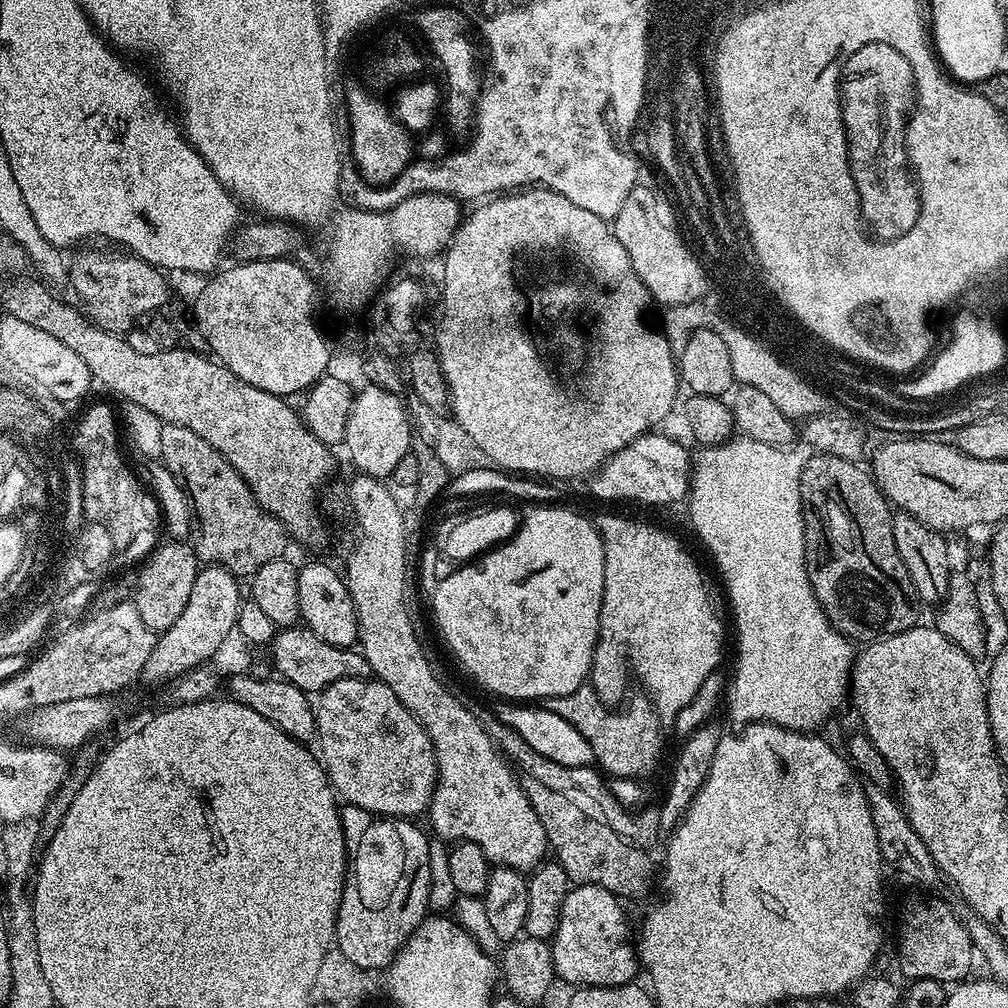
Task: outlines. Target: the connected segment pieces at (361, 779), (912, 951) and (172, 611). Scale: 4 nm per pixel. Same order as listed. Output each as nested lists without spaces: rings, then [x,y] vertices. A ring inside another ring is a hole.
[[[347,676],[344,680],[333,680],[315,705],[316,736],[320,740],[318,756],[341,801],[358,806],[378,816],[414,818],[427,809],[436,788],[437,764],[433,744],[425,728],[402,705],[394,690],[375,678]]]
[[[929,896],[924,900],[916,900],[907,904],[900,920],[900,932],[898,934],[898,966],[909,981],[932,980],[943,984],[956,984],[969,977],[974,961],[974,949],[972,940],[966,934],[965,928],[958,918],[955,918],[951,905],[941,897]]]
[[[182,540],[169,541],[158,547],[143,566],[136,590],[132,592],[132,603],[138,610],[139,617],[153,632],[159,634],[174,624],[182,614],[194,588],[194,578],[200,569],[200,563],[189,543]]]

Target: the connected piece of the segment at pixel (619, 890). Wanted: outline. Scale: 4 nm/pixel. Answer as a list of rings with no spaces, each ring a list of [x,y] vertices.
[[[525,775],[522,783],[530,806],[534,806],[534,814],[538,814],[538,822],[542,822],[546,830],[549,849],[556,851],[555,863],[566,870],[573,885],[602,886],[602,890],[610,890],[618,898],[644,896],[651,890],[652,868],[645,853],[633,851],[609,826],[590,818],[580,807],[542,785],[538,779]]]

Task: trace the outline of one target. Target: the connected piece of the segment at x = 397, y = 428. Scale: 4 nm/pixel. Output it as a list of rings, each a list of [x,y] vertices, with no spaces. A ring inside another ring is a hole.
[[[369,384],[364,388],[355,395],[347,420],[344,448],[348,450],[359,473],[384,480],[392,474],[400,459],[411,451],[412,424],[405,403],[397,393]]]

